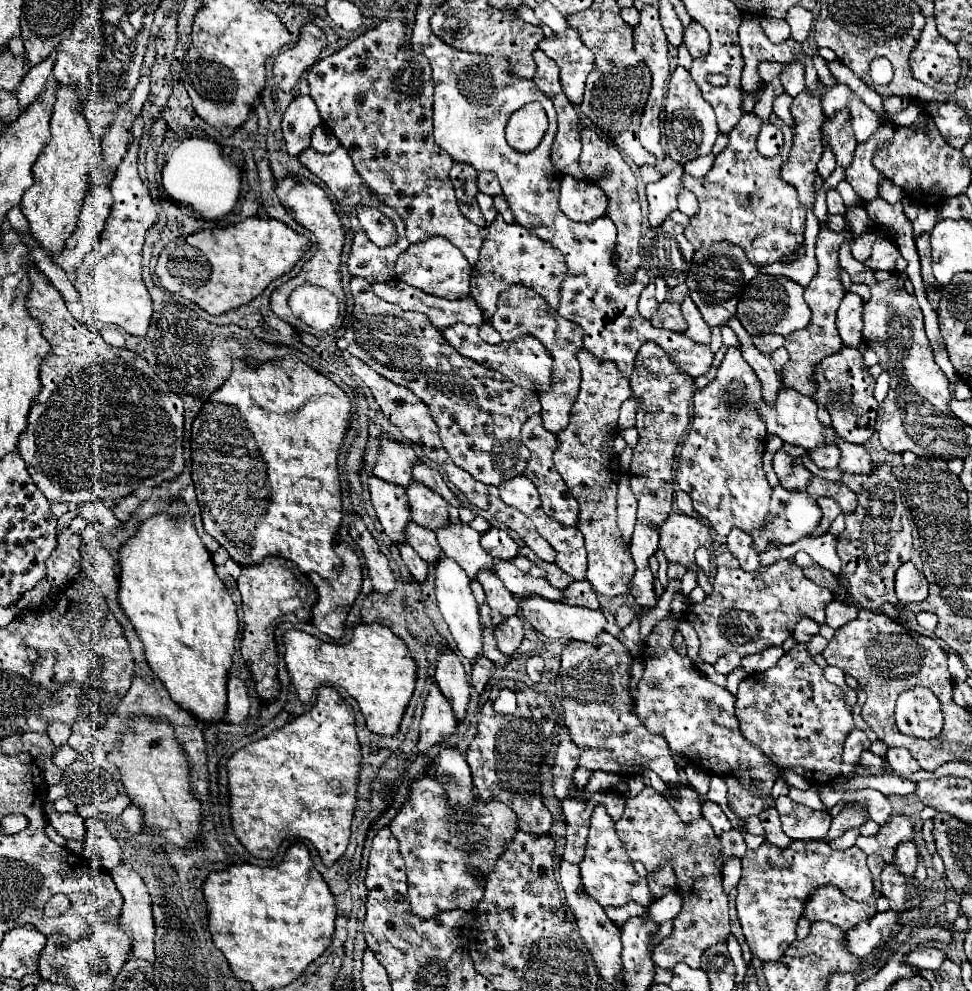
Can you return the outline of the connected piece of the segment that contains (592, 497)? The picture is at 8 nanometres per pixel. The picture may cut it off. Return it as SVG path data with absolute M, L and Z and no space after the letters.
M586 349L576 353L582 367L580 393L572 409L570 425L558 433L560 447L554 453L554 467L562 475L570 493L580 505L578 529L584 535L588 551L586 579L594 591L616 597L630 593L630 581L636 565L626 545L620 541L616 525L616 487L618 487L618 455L612 449L612 441L618 435L618 411L620 405L632 395L628 381L618 373L612 361L596 359Z

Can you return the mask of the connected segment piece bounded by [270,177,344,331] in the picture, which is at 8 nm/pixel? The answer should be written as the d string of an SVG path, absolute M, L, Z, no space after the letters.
M284 177L280 181L276 181L276 195L280 197L282 205L286 209L290 209L292 217L304 225L306 229L310 229L316 239L318 239L318 249L316 249L316 255L306 261L302 265L302 271L300 275L296 275L294 279L290 279L288 283L280 285L278 289L274 289L272 297L270 297L270 305L274 309L274 313L278 317L282 317L284 321L288 321L290 325L294 325L298 331L306 331L306 325L302 321L298 321L294 315L290 315L290 307L288 307L288 297L290 293L302 285L302 283L310 283L310 285L318 285L318 287L330 287L330 291L338 297L340 305L344 307L344 293L342 293L342 285L340 285L340 253L342 253L342 245L344 245L344 229L342 229L342 223L334 211L334 205L332 201L328 199L328 195L312 181L308 179L296 179L296 177Z

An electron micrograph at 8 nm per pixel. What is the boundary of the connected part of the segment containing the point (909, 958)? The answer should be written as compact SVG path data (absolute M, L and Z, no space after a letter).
M918 947L918 949L904 955L904 963L916 967L918 971L922 971L922 969L940 969L946 959L948 959L946 951L936 949L936 947Z

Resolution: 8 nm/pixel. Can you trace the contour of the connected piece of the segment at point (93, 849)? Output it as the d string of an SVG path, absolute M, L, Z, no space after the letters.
M102 817L86 819L88 837L84 841L82 856L88 861L95 861L104 869L114 869L122 863L122 849L112 837L106 821Z

